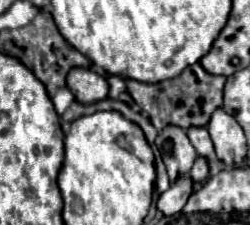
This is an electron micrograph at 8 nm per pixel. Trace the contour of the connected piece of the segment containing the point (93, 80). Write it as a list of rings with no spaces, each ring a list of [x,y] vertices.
[[[72,68],[66,86],[80,104],[94,104],[108,96],[108,82],[100,74],[84,68]]]

